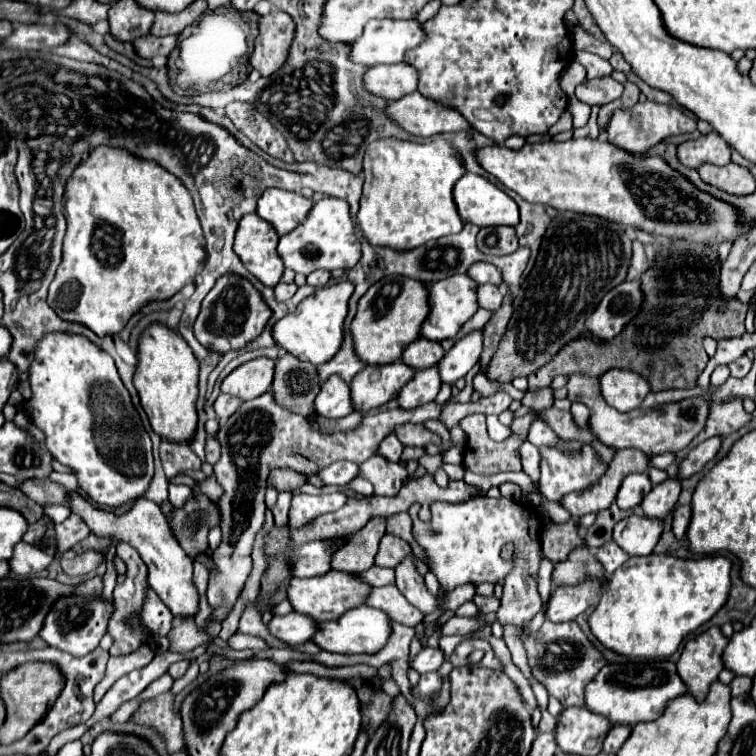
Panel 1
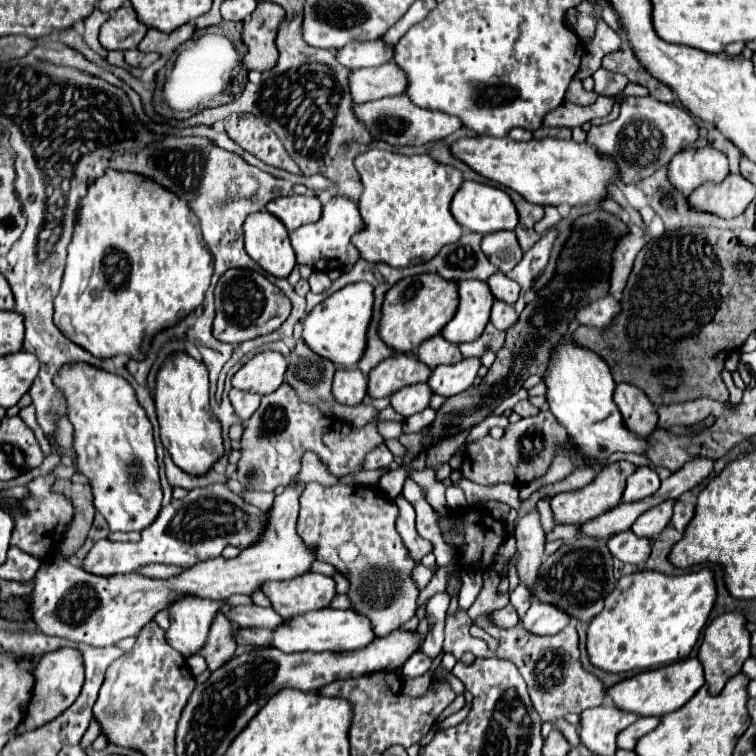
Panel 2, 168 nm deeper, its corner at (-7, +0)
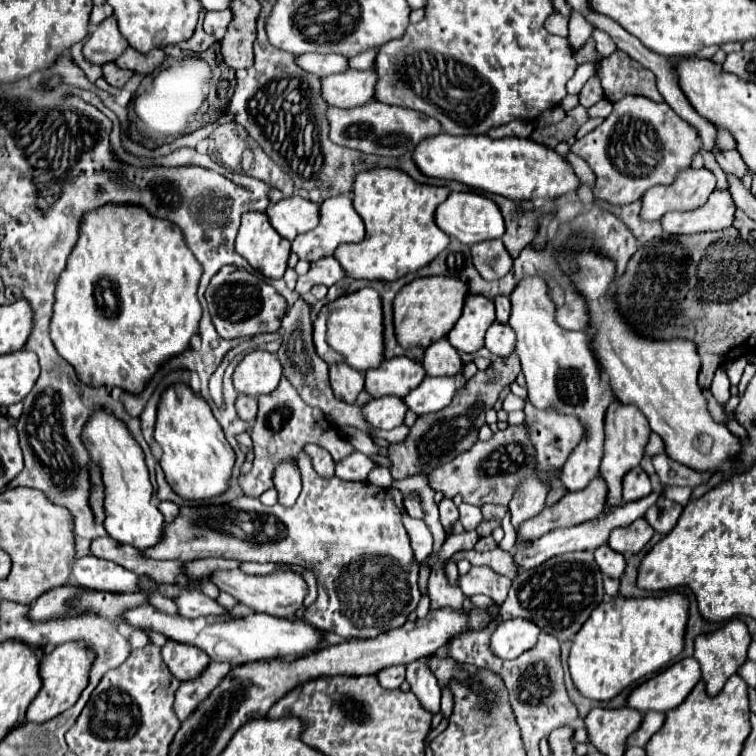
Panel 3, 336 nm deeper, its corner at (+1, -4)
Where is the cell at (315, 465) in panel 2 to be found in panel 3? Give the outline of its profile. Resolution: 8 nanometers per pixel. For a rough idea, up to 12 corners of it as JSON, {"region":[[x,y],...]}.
{"region":[[319,445],[303,451],[311,457],[313,469],[325,479],[335,475],[331,455]]}

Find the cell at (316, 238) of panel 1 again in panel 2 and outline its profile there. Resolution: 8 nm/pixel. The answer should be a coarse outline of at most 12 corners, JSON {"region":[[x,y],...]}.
{"region":[[335,195],[323,217],[289,233],[297,263],[353,265],[365,227],[357,203]]}

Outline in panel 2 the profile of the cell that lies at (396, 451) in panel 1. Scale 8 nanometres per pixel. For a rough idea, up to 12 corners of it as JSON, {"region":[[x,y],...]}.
{"region":[[381,443],[367,453],[361,469],[381,469],[393,463],[391,451]]}

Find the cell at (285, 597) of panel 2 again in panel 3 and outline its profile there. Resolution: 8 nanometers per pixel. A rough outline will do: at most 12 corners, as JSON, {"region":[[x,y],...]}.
{"region":[[213,571],[255,613],[293,619],[307,583],[293,571]]}

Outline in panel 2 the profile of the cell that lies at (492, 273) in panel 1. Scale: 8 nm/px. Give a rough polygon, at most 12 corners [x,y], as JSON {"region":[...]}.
{"region":[[495,273],[487,281],[497,299],[513,305],[519,285]]}

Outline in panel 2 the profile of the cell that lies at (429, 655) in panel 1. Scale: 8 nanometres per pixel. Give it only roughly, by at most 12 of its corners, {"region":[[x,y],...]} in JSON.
{"region":[[417,651],[401,667],[403,677],[419,677],[431,661]]}

